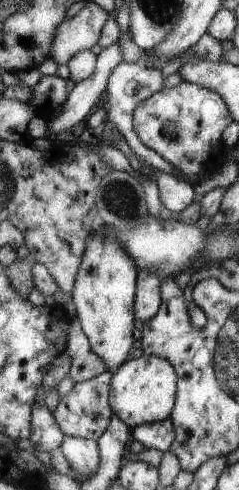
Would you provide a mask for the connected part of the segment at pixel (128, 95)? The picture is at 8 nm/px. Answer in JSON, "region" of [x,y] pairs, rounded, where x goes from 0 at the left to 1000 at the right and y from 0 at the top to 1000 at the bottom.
{"region":[[[502,122],[460,145],[448,157],[448,171],[439,186],[448,188],[448,229],[444,245],[460,245],[477,259],[506,271],[523,284],[531,296],[569,320],[607,337],[623,339],[649,351],[686,351],[741,363],[782,367],[808,378],[845,367],[795,367],[741,347],[732,347],[699,329],[686,329],[649,308],[636,308],[623,300],[611,300],[561,267],[552,255],[552,229],[565,214],[577,214],[590,206],[603,206],[615,198],[628,198],[644,188],[657,188],[678,180],[682,163],[695,149],[674,143],[649,143],[644,139],[607,139],[603,135],[569,131],[527,129],[519,122]]]}

